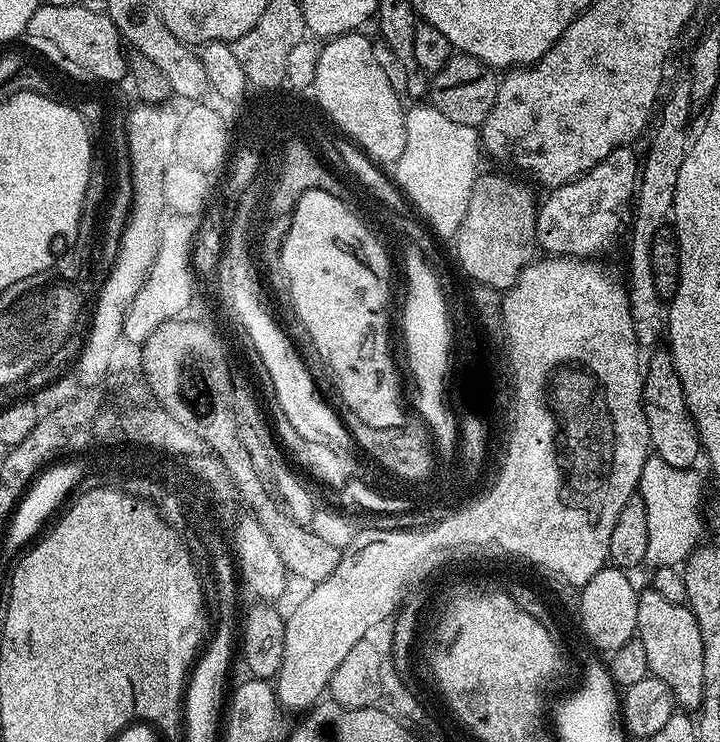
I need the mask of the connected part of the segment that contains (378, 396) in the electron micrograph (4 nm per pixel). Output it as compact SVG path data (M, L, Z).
M316 188L306 190L297 200L289 232L285 235L280 248L278 267L284 271L284 276L288 279L288 296L292 299L293 306L296 307L296 316L300 319L301 326L308 331L308 336L312 339L312 344L316 347L321 362L328 367L328 376L332 379L337 394L340 395L341 405L354 410L354 414L358 414L358 418L362 418L362 422L367 422L370 426L401 428L406 423L406 416L404 416L404 400L400 397L400 376L396 373L396 364L392 361L392 348L388 345L388 332L384 329L384 321L386 321L386 315L383 312L384 284L388 276L386 261L382 258L380 251L374 250L374 242L369 241L365 230L357 225L356 220L349 217L348 212L344 211L340 204L336 204L333 195Z

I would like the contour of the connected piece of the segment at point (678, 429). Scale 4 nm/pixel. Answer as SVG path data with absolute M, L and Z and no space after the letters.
M656 350L647 357L644 377L644 413L646 426L650 430L650 448L662 462L670 462L670 466L678 468L692 468L696 459L701 459L700 435L698 426L686 406L686 394L682 394L682 382L678 382L678 374L672 365L672 354L667 350Z

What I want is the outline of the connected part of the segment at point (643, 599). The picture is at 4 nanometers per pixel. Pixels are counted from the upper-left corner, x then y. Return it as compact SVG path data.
M654 590L647 591L641 591L638 595L636 636L642 642L642 646L646 646L649 673L657 676L662 682L666 682L673 701L681 709L699 709L704 693L702 686L702 650L704 647L696 616L687 603L670 602L670 598L662 598L662 594Z

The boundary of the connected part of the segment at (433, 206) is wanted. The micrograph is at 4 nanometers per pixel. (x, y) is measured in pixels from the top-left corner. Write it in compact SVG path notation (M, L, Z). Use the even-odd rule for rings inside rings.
M431 104L425 106L411 106L405 111L406 143L402 150L402 158L398 158L394 165L396 180L400 183L403 195L412 208L416 207L424 215L423 223L440 236L455 237L462 226L462 218L466 218L466 206L470 206L472 187L476 185L482 157L482 145L479 131L466 126L464 123L453 122Z

